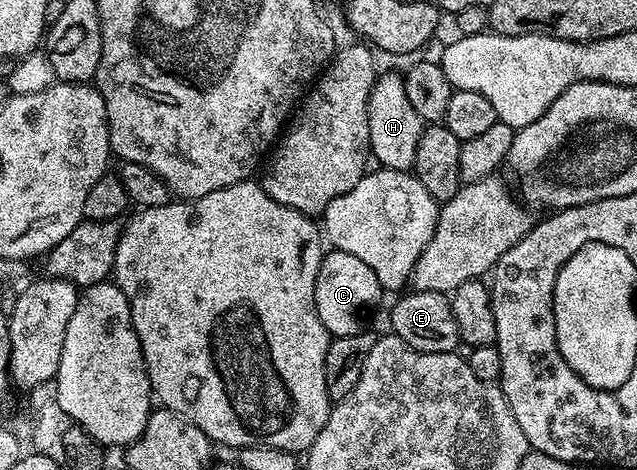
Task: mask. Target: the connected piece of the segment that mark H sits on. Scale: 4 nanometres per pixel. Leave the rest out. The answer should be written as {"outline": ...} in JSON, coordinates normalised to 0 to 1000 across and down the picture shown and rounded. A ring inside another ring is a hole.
{"outline":[[[593,155],[579,198],[579,315],[584,334],[590,343],[593,336],[603,360],[647,364],[662,279],[658,238],[651,238],[651,230],[645,230],[645,213],[639,213],[634,164],[628,155]]]}

